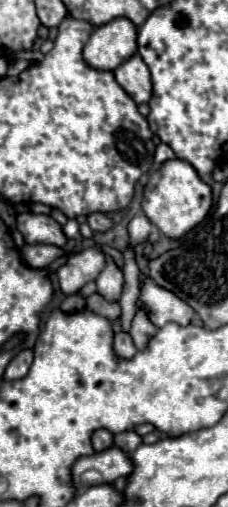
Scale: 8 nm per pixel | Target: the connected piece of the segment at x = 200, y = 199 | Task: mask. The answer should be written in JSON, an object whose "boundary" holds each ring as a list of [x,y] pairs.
{"boundary":[[[174,158],[170,162],[164,162],[144,186],[142,210],[150,218],[150,222],[156,224],[158,230],[168,238],[180,238],[186,232],[190,232],[196,224],[204,220],[210,208],[212,208],[210,186],[198,176],[198,172],[186,160]]]}

